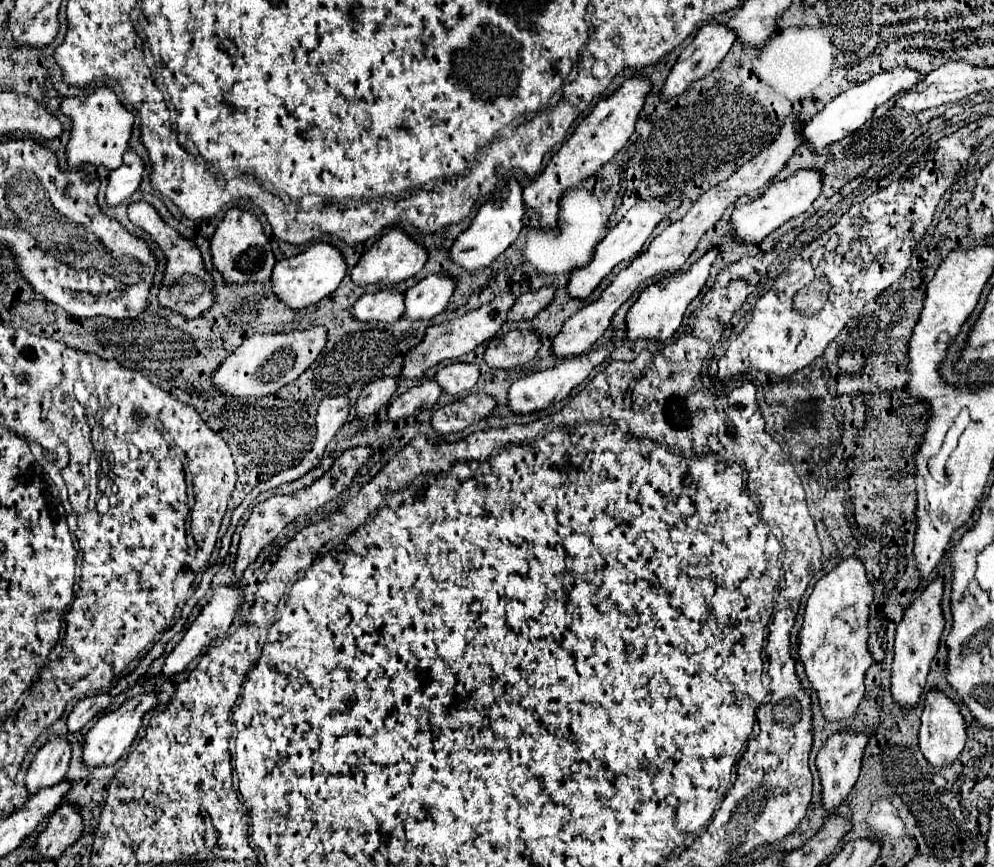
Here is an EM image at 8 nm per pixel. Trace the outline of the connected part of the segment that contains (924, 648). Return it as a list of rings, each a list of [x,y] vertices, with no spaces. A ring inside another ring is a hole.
[[[938,575],[906,607],[904,617],[902,617],[900,625],[896,627],[896,639],[894,639],[896,653],[894,653],[894,663],[892,663],[892,695],[904,709],[910,709],[918,703],[922,689],[926,685],[926,675],[930,671],[930,663],[940,647],[940,635],[944,631],[942,593],[944,593],[944,577]]]

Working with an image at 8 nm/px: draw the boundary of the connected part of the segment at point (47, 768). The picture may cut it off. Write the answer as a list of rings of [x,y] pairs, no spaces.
[[[50,735],[48,743],[36,753],[28,775],[26,787],[28,795],[36,793],[40,787],[52,787],[64,779],[72,757],[72,741],[62,735]]]

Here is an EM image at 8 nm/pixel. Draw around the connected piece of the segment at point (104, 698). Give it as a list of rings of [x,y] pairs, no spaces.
[[[119,682],[111,689],[111,692],[102,693],[100,695],[92,695],[92,697],[84,697],[76,703],[76,707],[72,709],[72,713],[68,715],[68,731],[74,733],[78,729],[82,729],[94,715],[98,715],[102,709],[106,709],[110,705],[111,697],[117,696],[124,692],[120,690]]]

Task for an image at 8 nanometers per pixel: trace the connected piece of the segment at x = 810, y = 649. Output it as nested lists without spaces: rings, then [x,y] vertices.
[[[856,557],[842,559],[814,585],[814,591],[808,597],[800,629],[800,657],[808,679],[820,697],[820,707],[828,723],[852,719],[864,697],[864,675],[872,665],[872,655],[866,645],[872,599],[872,585],[866,577],[864,561]]]

